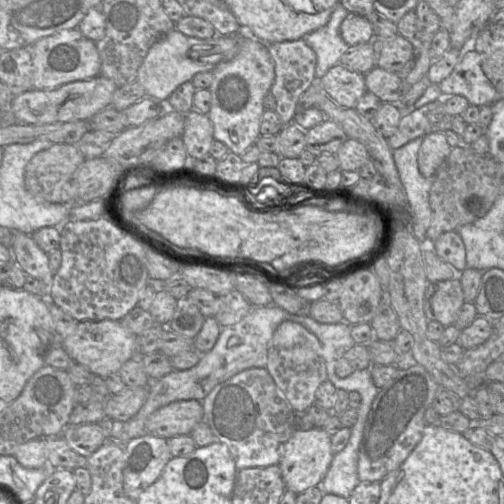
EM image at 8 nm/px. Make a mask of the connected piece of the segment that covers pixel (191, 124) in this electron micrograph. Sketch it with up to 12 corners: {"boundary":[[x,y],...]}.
{"boundary":[[185,114],[181,139],[190,159],[209,155],[214,129],[208,115]]}

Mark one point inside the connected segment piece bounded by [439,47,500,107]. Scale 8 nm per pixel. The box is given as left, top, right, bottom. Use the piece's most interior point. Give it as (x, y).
(467, 79)

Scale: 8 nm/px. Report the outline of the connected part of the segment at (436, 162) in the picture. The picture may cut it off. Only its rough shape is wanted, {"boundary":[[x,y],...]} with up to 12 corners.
{"boundary":[[443,133],[425,135],[419,172],[433,178],[451,149]]}

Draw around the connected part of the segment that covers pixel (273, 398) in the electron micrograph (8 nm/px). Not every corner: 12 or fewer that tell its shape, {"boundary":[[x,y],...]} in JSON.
{"boundary":[[266,368],[201,401],[238,470],[280,461],[296,412]]}

